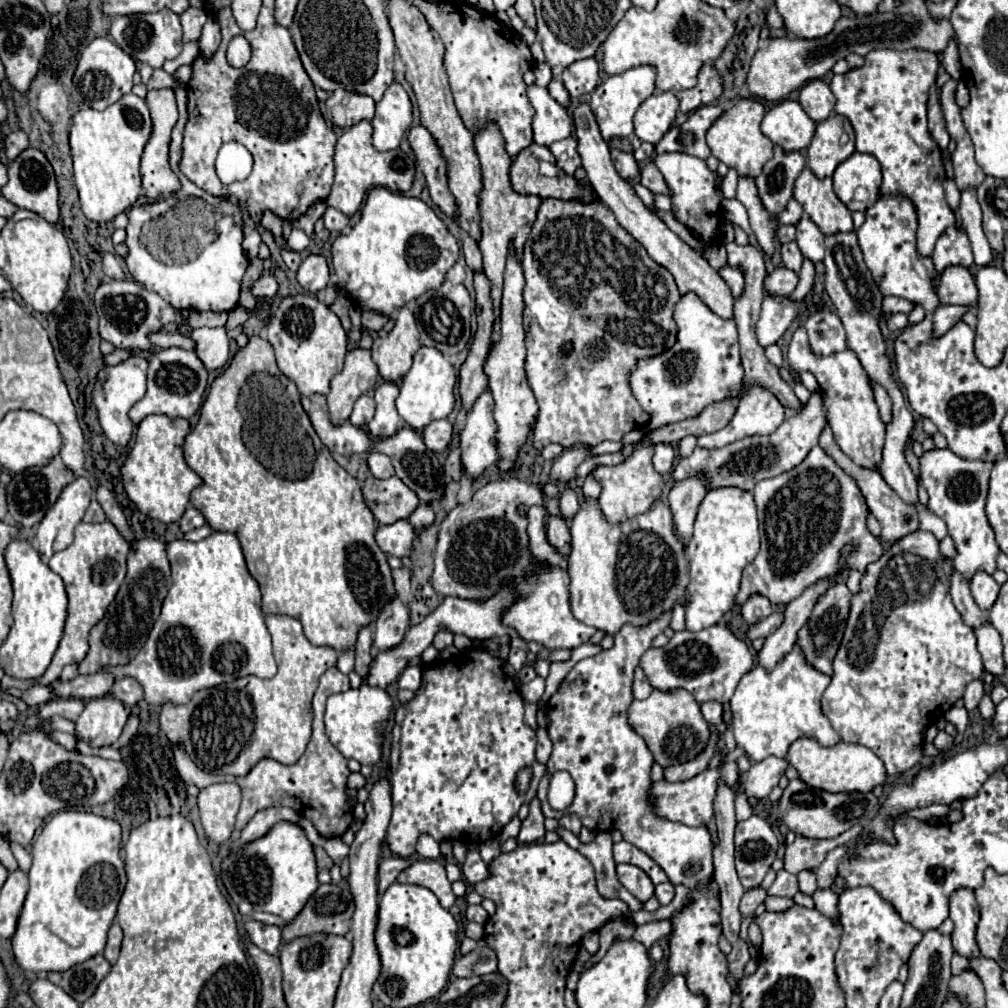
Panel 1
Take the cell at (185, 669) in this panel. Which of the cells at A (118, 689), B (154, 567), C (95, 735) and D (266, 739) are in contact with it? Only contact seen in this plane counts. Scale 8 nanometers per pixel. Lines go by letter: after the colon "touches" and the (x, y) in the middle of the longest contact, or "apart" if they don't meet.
A: touches (130, 676)
B: touches (153, 624)
C: touches (97, 697)
D: touches (238, 677)

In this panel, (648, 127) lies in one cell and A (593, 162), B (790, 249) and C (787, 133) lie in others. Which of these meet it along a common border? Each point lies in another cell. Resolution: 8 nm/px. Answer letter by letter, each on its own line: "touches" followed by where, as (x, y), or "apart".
A: apart
B: apart
C: apart

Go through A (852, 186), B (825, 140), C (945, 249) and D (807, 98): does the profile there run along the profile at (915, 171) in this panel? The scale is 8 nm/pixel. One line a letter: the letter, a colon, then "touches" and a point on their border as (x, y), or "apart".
A: touches (879, 167)
B: touches (851, 127)
C: touches (939, 238)
D: touches (833, 95)

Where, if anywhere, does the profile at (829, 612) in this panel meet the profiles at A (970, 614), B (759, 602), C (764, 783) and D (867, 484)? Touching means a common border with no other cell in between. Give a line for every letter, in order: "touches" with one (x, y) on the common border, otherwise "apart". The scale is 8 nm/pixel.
A: apart
B: apart
C: apart
D: apart

